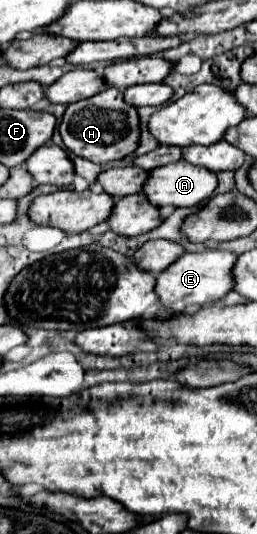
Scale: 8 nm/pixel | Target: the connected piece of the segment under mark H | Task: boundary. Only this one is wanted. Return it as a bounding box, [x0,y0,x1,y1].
[60,89,140,163]

